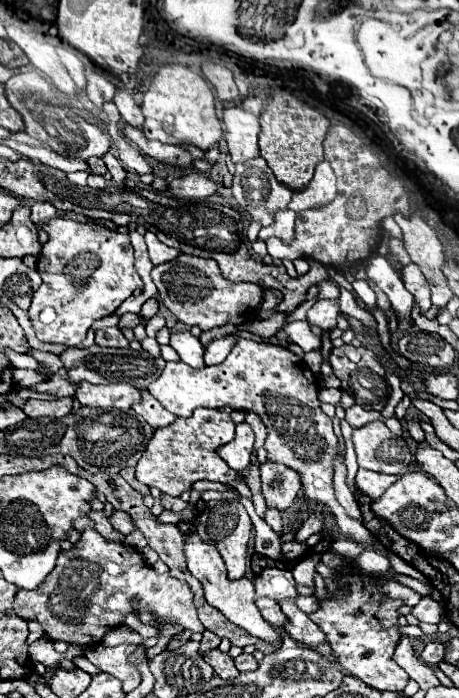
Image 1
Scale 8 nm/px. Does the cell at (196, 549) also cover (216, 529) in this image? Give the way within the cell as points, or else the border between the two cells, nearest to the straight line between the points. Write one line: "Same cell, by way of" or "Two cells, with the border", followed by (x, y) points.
Two cells, with the border (194, 530), (206, 544), (212, 545), (218, 550), (226, 565), (227, 575), (230, 580), (239, 580), (245, 577)

